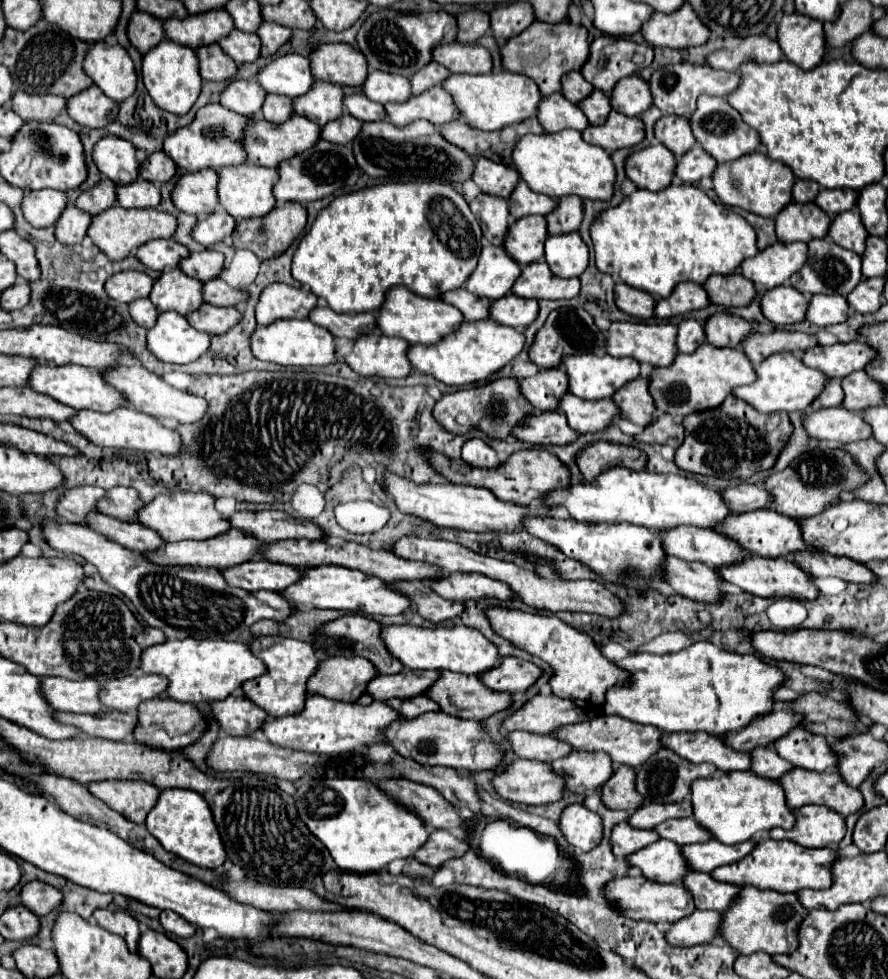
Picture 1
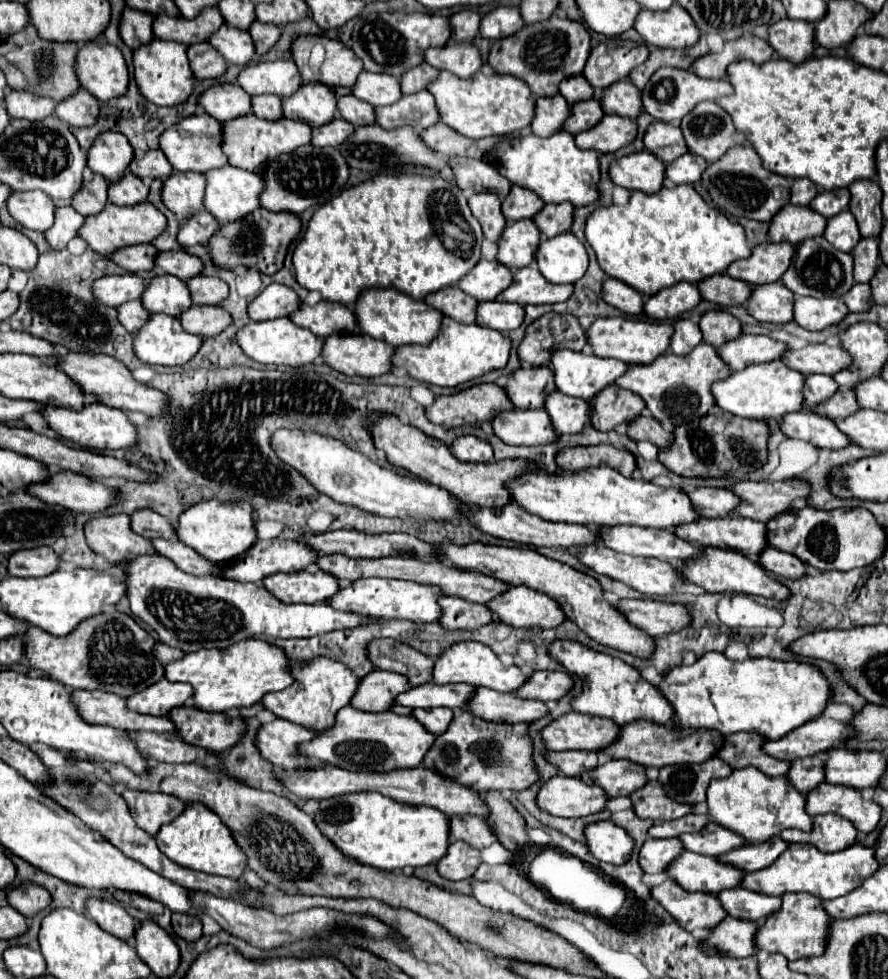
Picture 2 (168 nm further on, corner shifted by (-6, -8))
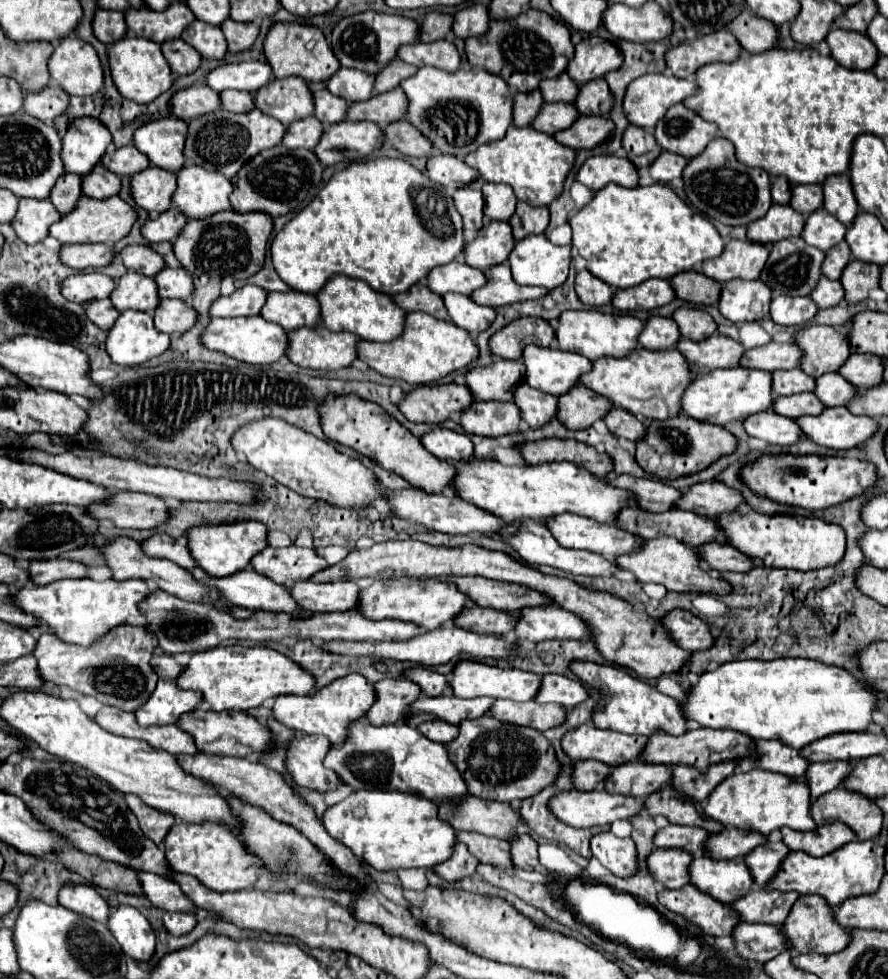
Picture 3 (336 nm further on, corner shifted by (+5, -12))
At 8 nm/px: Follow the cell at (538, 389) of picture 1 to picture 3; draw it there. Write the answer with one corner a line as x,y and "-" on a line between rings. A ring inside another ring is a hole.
493,360
489,366
467,370
467,388
475,400
513,400
513,388
523,382
525,364
521,360

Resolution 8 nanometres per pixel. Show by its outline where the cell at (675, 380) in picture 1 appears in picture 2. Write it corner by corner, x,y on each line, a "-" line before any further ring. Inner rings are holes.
702,342
686,356
676,356
672,352
666,352
650,366
630,364
626,374
616,382
616,386
628,388
638,396
642,396
648,412
656,420
660,420
660,424
666,430
674,430
678,424
706,416
706,412
714,406
710,384
714,384
714,380
726,380
730,372
732,372
730,366
722,362
722,358
718,356
718,350

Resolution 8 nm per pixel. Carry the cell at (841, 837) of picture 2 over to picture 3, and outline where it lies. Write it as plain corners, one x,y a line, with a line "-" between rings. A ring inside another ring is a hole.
841,822
821,824
809,832
781,828
781,834
783,834
783,842
791,850
803,850
811,856
831,854
833,850
841,848
843,844
847,844
855,838
855,832
847,824
841,824

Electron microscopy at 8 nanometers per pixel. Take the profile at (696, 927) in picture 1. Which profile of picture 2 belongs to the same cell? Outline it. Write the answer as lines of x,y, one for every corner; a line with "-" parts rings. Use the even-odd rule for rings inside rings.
726,916
718,926
710,930
710,936
702,942
702,952
718,952
734,958
746,958
756,954
754,934
758,924
750,920
736,920

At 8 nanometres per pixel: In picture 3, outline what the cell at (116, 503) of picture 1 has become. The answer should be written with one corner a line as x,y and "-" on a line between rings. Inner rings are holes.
153,534
149,540
143,542
143,550
147,556
171,560
187,570
195,568
197,562
193,560
187,546
187,538
173,539
167,534

